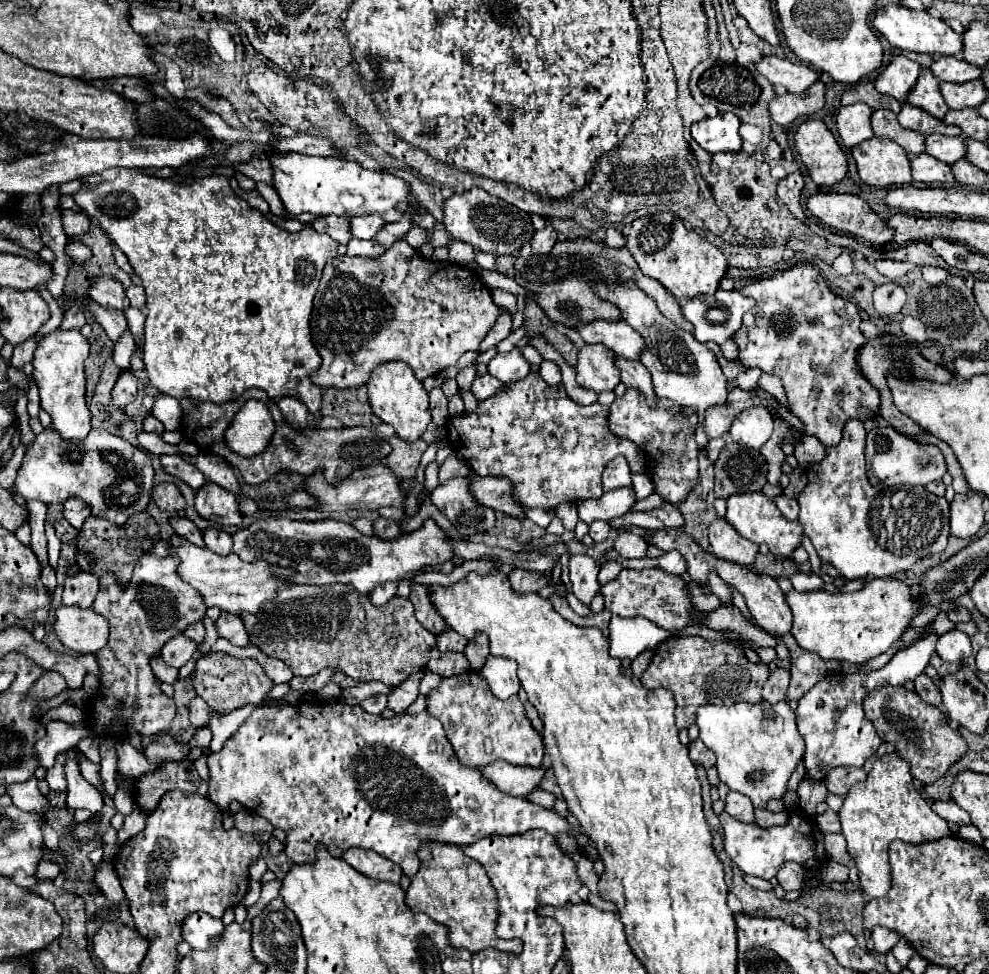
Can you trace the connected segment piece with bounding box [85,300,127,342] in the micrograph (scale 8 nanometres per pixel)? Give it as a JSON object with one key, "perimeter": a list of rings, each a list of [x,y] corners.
{"perimeter":[[[87,300],[85,308],[89,308],[89,312],[93,314],[93,320],[103,326],[103,330],[107,332],[107,336],[109,336],[113,342],[115,342],[115,340],[123,334],[123,330],[127,328],[127,320],[125,320],[123,312],[119,312],[119,310],[99,306],[99,304],[93,302],[93,300]]]}

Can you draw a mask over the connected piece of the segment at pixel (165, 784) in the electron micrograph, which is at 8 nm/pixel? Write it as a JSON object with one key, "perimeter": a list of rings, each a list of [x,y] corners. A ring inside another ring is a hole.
{"perimeter":[[[167,762],[155,774],[147,774],[147,778],[137,780],[139,806],[145,812],[153,812],[165,792],[169,790],[197,792],[197,788],[199,788],[199,774],[193,762]]]}

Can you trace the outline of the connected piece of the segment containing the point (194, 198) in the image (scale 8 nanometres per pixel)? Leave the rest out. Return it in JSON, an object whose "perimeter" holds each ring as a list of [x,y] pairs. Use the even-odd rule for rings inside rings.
{"perimeter":[[[105,170],[101,174],[91,174],[83,178],[83,186],[73,194],[75,204],[93,220],[99,222],[99,226],[107,232],[107,236],[117,244],[119,250],[129,258],[133,270],[141,278],[141,286],[147,294],[147,320],[145,320],[145,340],[143,340],[143,362],[145,370],[149,374],[149,380],[153,386],[157,386],[159,392],[169,394],[173,398],[195,398],[195,400],[211,400],[211,402],[229,402],[233,398],[239,398],[247,388],[261,388],[267,390],[267,396],[271,400],[279,400],[281,396],[295,396],[301,400],[311,414],[317,414],[321,408],[321,388],[309,382],[309,374],[313,374],[319,368],[319,354],[311,342],[309,332],[309,314],[313,308],[313,298],[317,294],[317,286],[323,274],[323,268],[327,260],[337,256],[337,246],[331,236],[319,234],[311,228],[305,228],[301,232],[287,232],[279,226],[275,226],[269,218],[265,218],[259,210],[252,208],[245,200],[238,198],[229,186],[227,176],[207,176],[203,180],[193,180],[193,184],[175,184],[173,180],[155,178],[145,174],[143,170]]]}

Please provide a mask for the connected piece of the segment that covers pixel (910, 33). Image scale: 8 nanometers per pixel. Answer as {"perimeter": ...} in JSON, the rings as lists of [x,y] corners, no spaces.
{"perimeter":[[[887,4],[885,8],[877,10],[873,18],[873,26],[895,46],[901,50],[911,50],[919,54],[939,54],[939,56],[955,56],[963,50],[963,38],[961,34],[953,32],[943,20],[931,16],[927,10],[917,12],[909,10],[905,6]]]}

